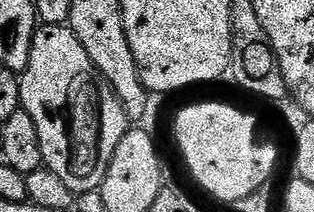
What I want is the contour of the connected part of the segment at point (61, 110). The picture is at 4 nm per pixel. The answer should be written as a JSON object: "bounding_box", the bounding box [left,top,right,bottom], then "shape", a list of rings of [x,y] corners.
{"bounding_box":[19,24,130,193],"shape":[[[45,24],[37,27],[34,42],[30,46],[30,62],[26,70],[19,73],[22,98],[20,107],[34,118],[38,130],[38,142],[42,142],[44,167],[54,170],[66,186],[74,193],[94,192],[106,178],[110,158],[118,150],[118,142],[130,131],[130,121],[122,102],[113,94],[109,84],[100,77],[100,72],[90,62],[90,54],[82,50],[82,42],[71,28],[62,24]]]}

